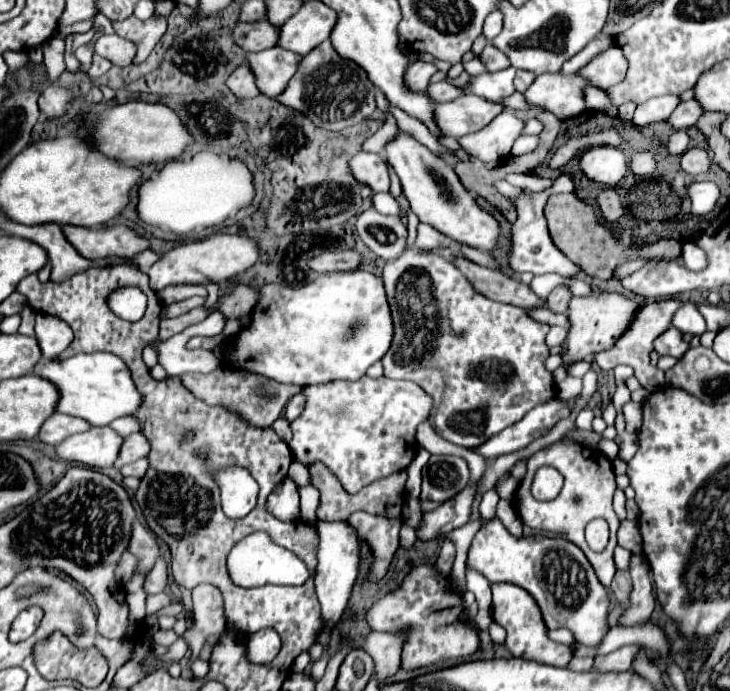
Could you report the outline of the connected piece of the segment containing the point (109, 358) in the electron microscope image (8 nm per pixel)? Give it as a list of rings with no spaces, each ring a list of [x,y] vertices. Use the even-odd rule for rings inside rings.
[[[98,352],[76,354],[66,360],[40,360],[34,366],[32,374],[46,378],[58,388],[60,398],[56,404],[56,412],[84,418],[92,426],[108,426],[112,420],[132,414],[142,402],[130,378],[130,370],[126,370],[126,364],[114,354]]]

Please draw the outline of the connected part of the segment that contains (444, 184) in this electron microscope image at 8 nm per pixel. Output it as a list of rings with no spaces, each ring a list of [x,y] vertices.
[[[398,132],[398,136],[386,146],[384,156],[396,170],[402,182],[402,192],[420,222],[434,226],[438,232],[450,236],[460,244],[468,244],[480,250],[496,248],[498,222],[492,218],[492,214],[484,212],[476,204],[476,200],[470,198],[470,194],[466,194],[466,188],[462,186],[462,182],[458,182],[458,176],[454,174],[454,168],[450,164],[446,164],[442,158],[432,154],[426,146],[404,132]]]

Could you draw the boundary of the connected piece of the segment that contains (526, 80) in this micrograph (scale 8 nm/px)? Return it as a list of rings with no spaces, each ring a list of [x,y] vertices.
[[[518,70],[516,72],[516,78],[514,78],[514,88],[518,90],[518,92],[526,92],[526,88],[534,82],[534,74],[530,74],[528,70]]]

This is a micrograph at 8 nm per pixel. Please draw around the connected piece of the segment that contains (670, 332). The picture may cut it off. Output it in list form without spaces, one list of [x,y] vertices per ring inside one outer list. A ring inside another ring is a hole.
[[[670,326],[668,330],[664,330],[664,332],[654,340],[654,350],[656,350],[660,356],[682,358],[682,354],[688,350],[688,344],[682,340],[682,332],[676,330],[674,326]]]

